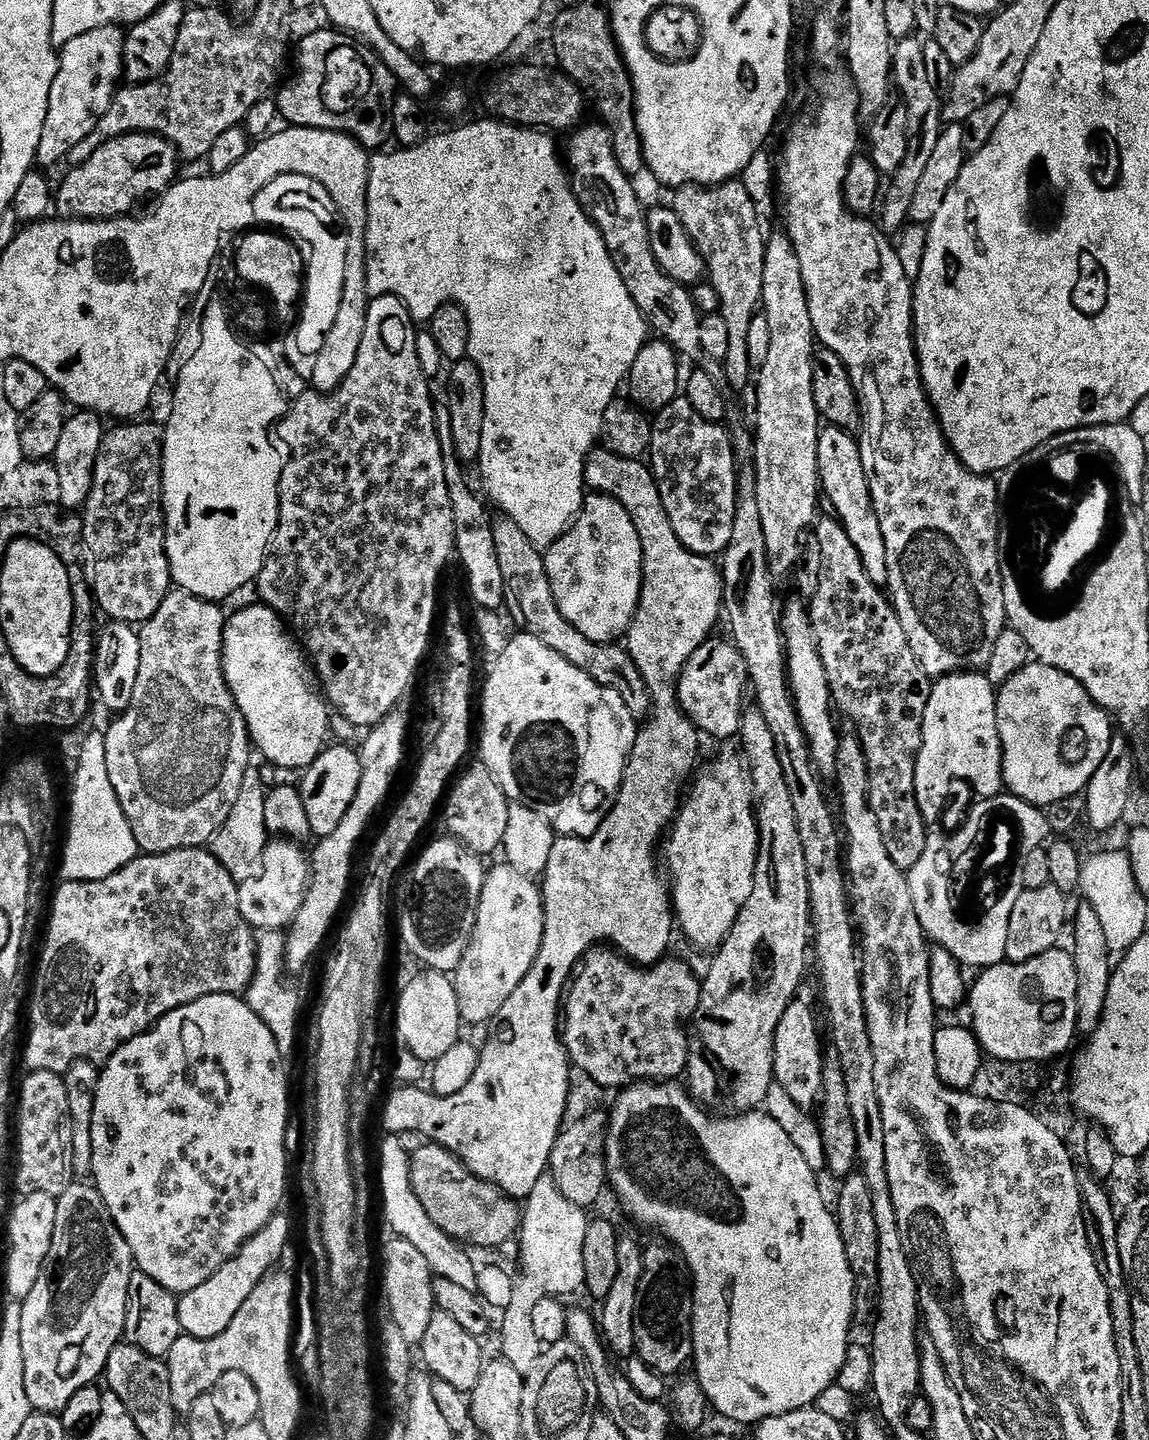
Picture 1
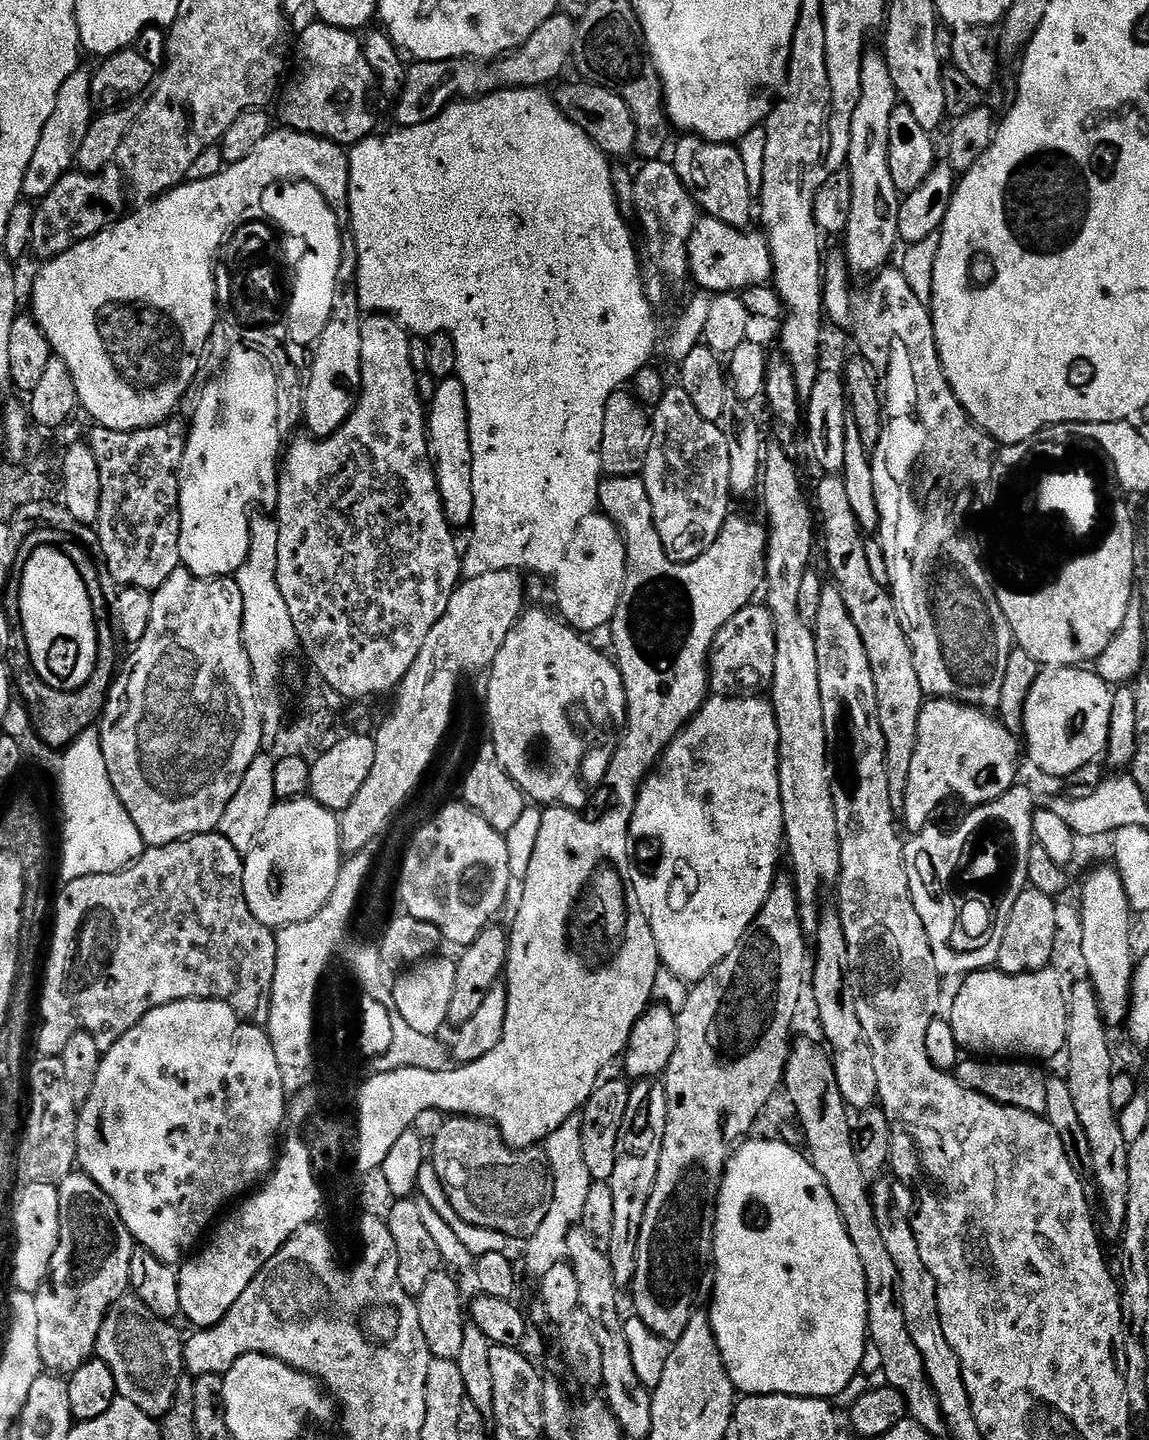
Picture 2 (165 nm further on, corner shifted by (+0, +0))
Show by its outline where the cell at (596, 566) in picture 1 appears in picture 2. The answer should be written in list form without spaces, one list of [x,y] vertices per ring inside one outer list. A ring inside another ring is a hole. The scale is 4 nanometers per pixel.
[[[587,516],[578,526],[574,542],[570,542],[570,550],[566,550],[566,558],[562,558],[554,577],[559,615],[581,634],[607,629],[618,610],[627,573],[628,551],[620,529],[609,516]]]

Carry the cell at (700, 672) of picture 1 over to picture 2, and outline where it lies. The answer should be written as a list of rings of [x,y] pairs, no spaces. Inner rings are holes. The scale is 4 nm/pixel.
[[[753,602],[734,614],[715,635],[708,653],[709,687],[715,695],[735,695],[738,691],[752,692],[760,686],[769,687],[774,674],[777,635],[773,615],[767,605]]]

